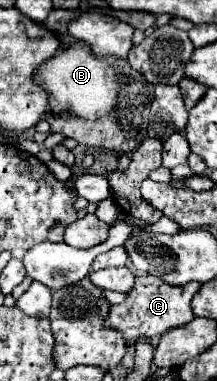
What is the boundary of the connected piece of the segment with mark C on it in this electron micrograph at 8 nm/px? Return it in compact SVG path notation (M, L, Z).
M138 275L134 287L126 293L126 299L120 305L110 305L104 327L118 329L124 335L126 345L134 345L140 337L160 337L162 333L182 327L194 319L190 301L200 289L200 283L188 283L186 287L170 287L154 275Z

